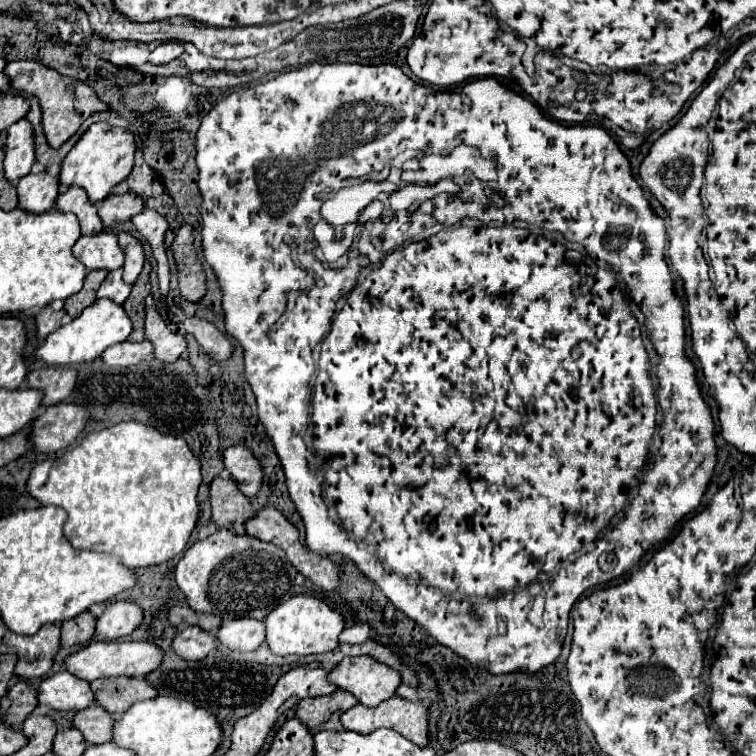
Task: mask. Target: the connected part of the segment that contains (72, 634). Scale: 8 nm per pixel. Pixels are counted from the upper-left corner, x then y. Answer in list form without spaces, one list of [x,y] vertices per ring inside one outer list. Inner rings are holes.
[[[85,611],[83,615],[77,615],[75,619],[69,619],[61,625],[61,645],[71,647],[79,643],[87,643],[93,639],[95,633],[95,617],[91,611]]]

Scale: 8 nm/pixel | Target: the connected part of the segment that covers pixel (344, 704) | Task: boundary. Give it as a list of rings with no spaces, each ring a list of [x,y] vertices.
[[[337,689],[333,695],[327,697],[313,697],[313,699],[301,699],[297,707],[297,719],[303,719],[311,727],[311,731],[345,731],[341,725],[341,715],[355,707],[359,699],[351,695],[345,689]]]

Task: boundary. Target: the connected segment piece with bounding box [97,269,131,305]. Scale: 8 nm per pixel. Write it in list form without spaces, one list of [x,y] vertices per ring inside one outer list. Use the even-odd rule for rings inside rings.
[[[115,269],[115,271],[109,271],[107,279],[101,283],[97,297],[109,297],[109,299],[113,299],[115,303],[121,305],[121,303],[125,303],[129,293],[131,293],[131,285],[127,285],[123,281],[123,271]]]

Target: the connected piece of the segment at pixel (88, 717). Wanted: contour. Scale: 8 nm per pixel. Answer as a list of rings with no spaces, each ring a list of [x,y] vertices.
[[[93,705],[83,711],[79,711],[73,719],[73,727],[83,731],[83,737],[87,739],[89,745],[99,745],[107,743],[113,739],[113,715],[103,711],[103,707]]]

